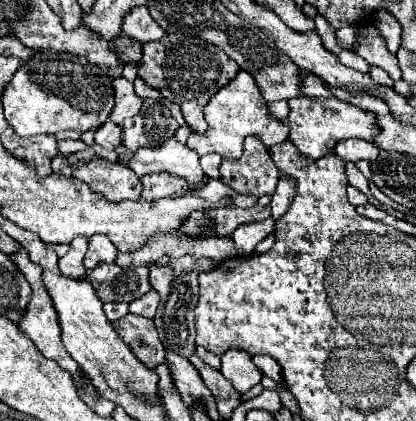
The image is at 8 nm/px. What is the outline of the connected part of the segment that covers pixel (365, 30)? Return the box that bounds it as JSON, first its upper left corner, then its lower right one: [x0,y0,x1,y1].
[356,23,400,81]

